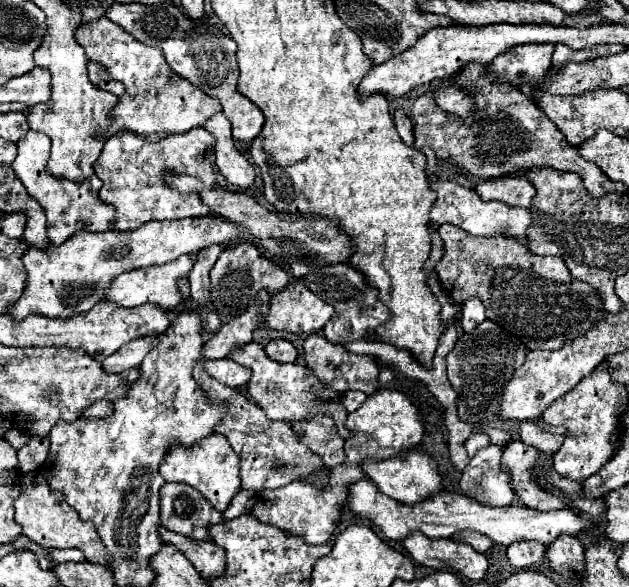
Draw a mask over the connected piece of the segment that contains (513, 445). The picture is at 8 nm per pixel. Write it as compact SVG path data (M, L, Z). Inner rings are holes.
M510 442L504 449L501 464L508 467L512 487L525 506L536 510L554 510L556 502L564 502L560 496L536 488L538 484L532 476L532 466L538 458L538 452L534 446L524 442Z

